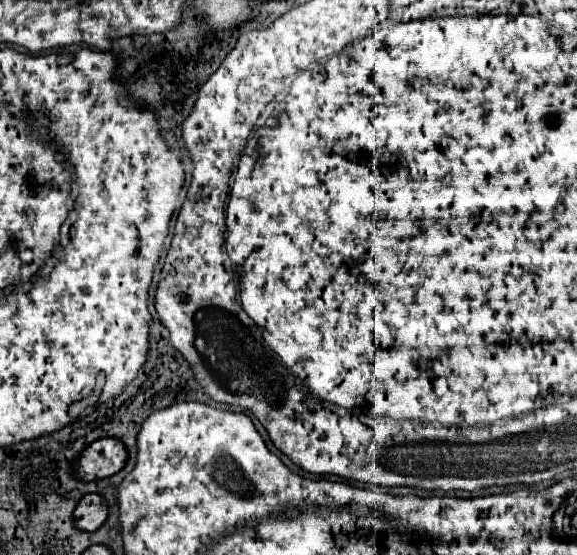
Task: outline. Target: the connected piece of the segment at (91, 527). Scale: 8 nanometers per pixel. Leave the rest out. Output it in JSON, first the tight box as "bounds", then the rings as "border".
{"bounds":[74,495,108,531],"border":[[[84,495],[78,503],[78,507],[74,509],[74,525],[80,531],[96,531],[108,517],[108,505],[106,501],[96,495]]]}

